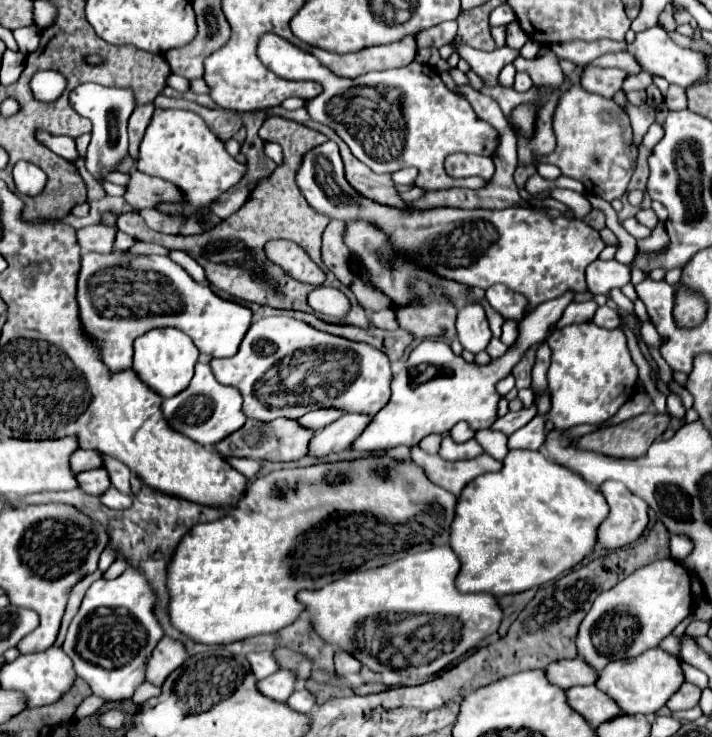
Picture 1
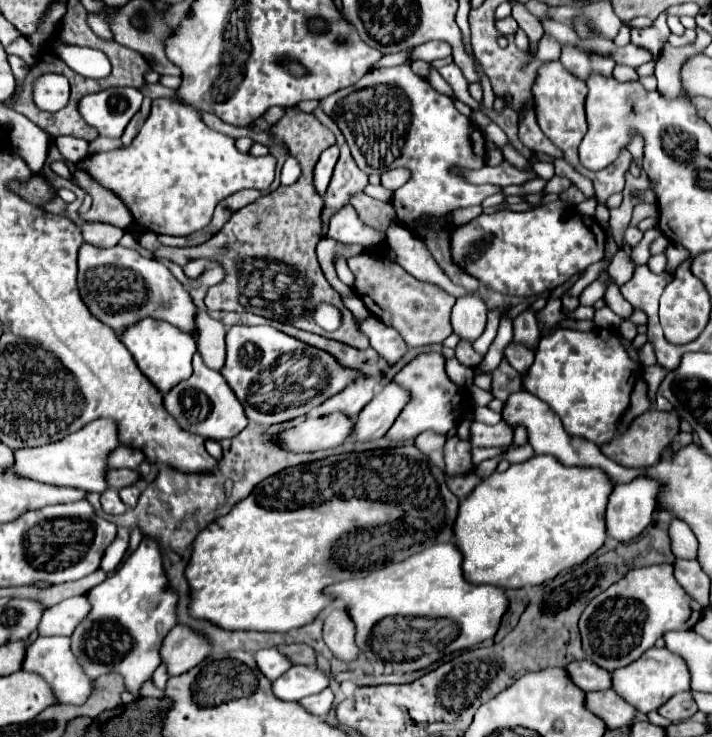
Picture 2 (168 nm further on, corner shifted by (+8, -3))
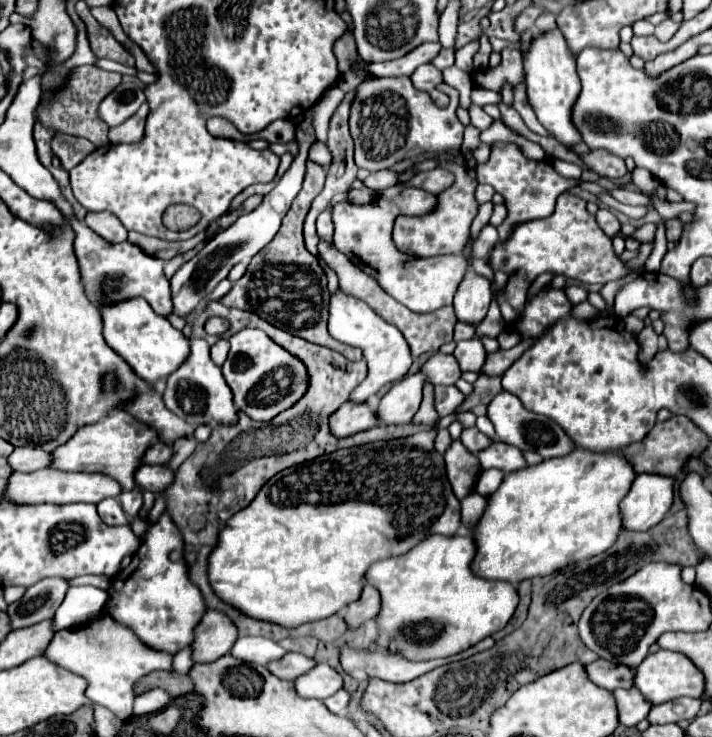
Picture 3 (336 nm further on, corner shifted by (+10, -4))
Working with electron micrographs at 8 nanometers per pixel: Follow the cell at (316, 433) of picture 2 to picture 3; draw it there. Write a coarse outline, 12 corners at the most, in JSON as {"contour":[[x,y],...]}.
{"contour":[[344,402],[330,416],[338,438],[374,428],[378,416],[366,402]]}

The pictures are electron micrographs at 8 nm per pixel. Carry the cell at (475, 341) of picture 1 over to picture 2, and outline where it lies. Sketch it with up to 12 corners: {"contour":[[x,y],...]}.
{"contour":[[478,295],[456,299],[454,333],[474,343],[486,327],[488,307]]}

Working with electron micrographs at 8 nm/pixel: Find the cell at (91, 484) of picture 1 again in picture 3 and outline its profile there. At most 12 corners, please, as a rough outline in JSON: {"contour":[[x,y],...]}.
{"contour":[[144,464],[138,486],[158,494],[174,482],[168,466]]}

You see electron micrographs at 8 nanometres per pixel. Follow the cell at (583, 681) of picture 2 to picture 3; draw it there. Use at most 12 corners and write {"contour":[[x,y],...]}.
{"contour":[[600,658],[590,680],[606,690],[634,686],[634,670]]}

